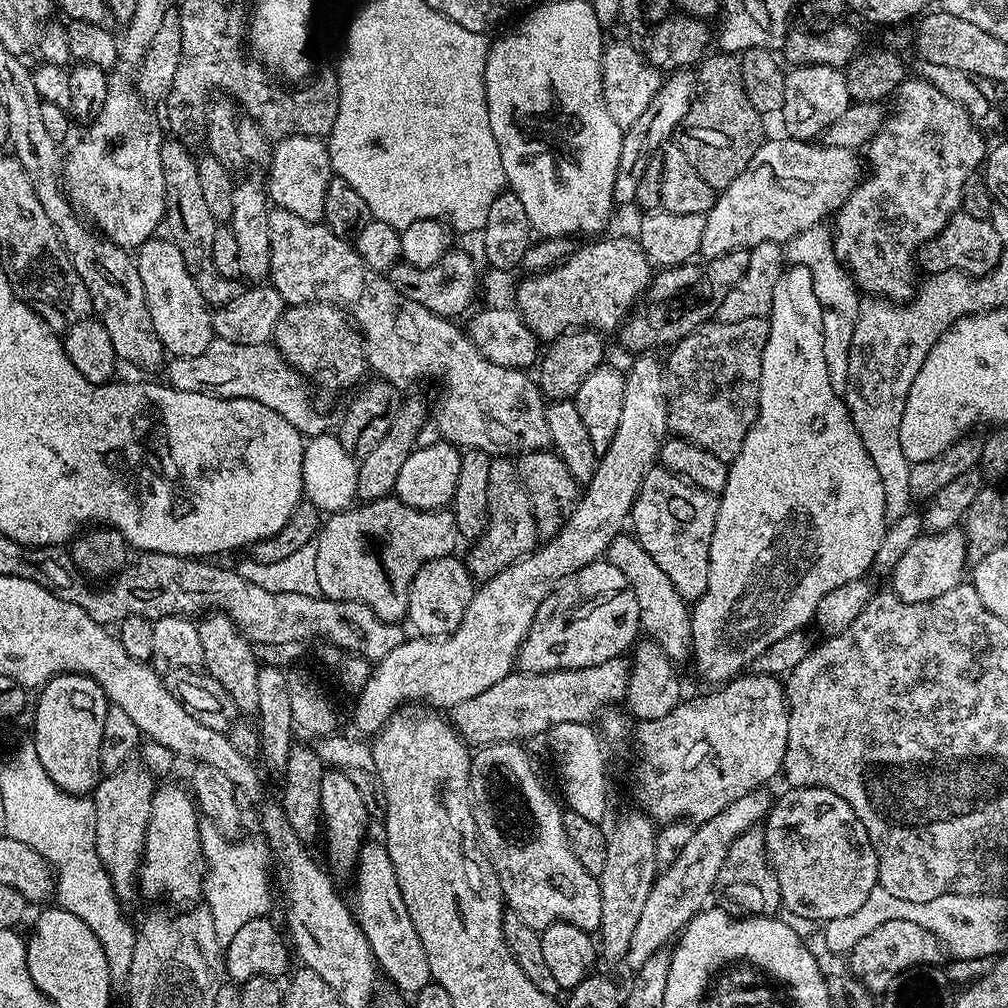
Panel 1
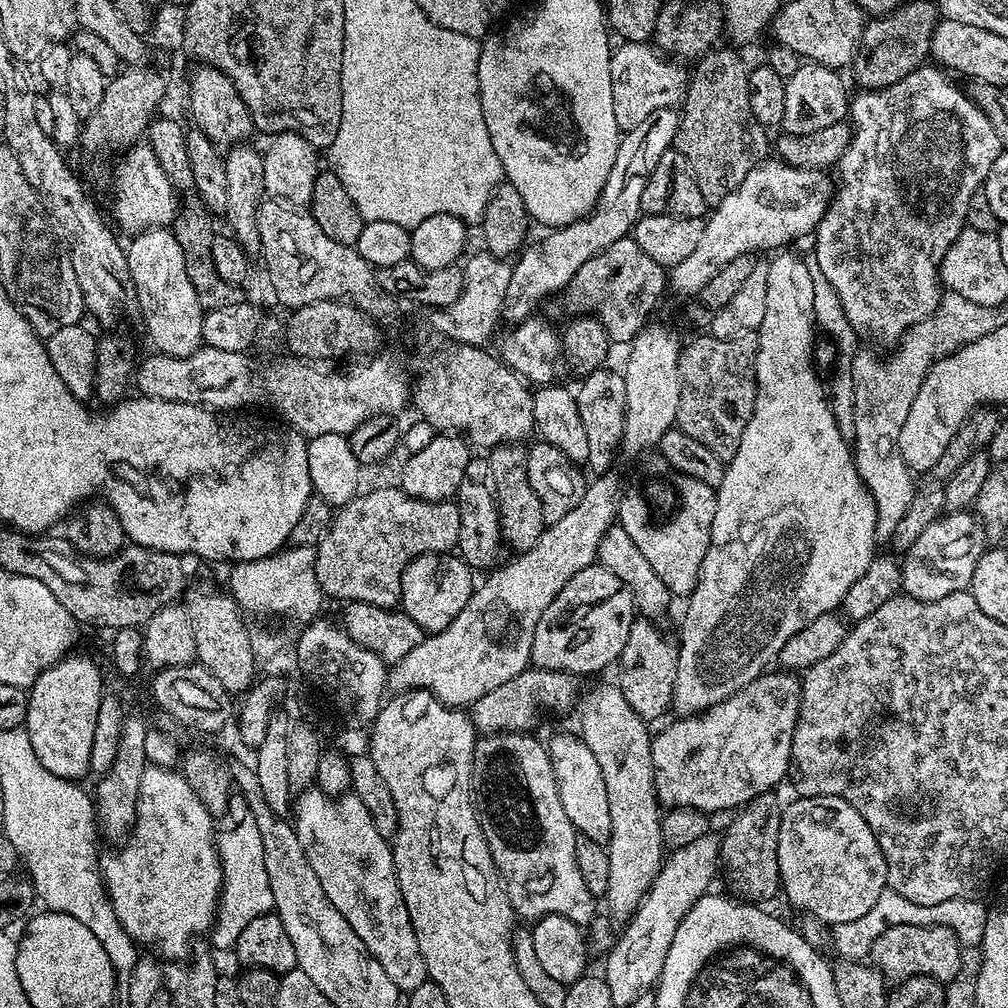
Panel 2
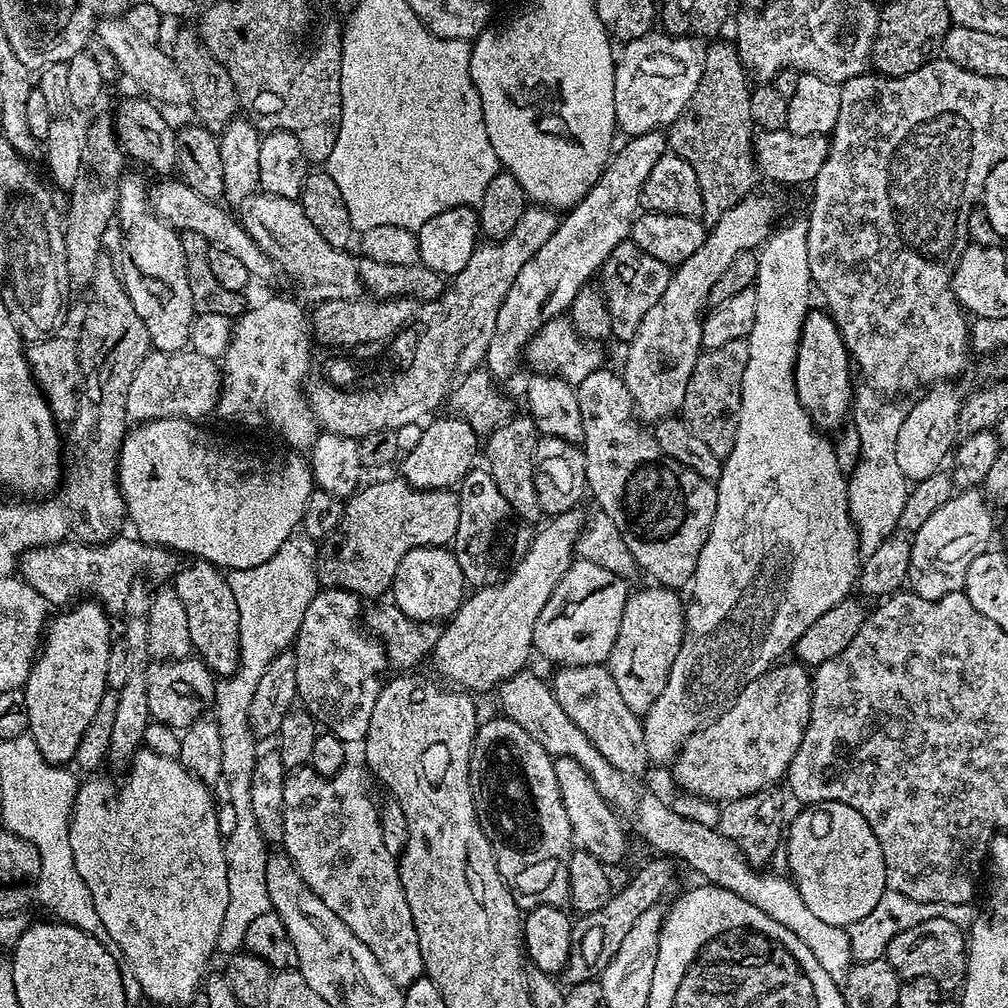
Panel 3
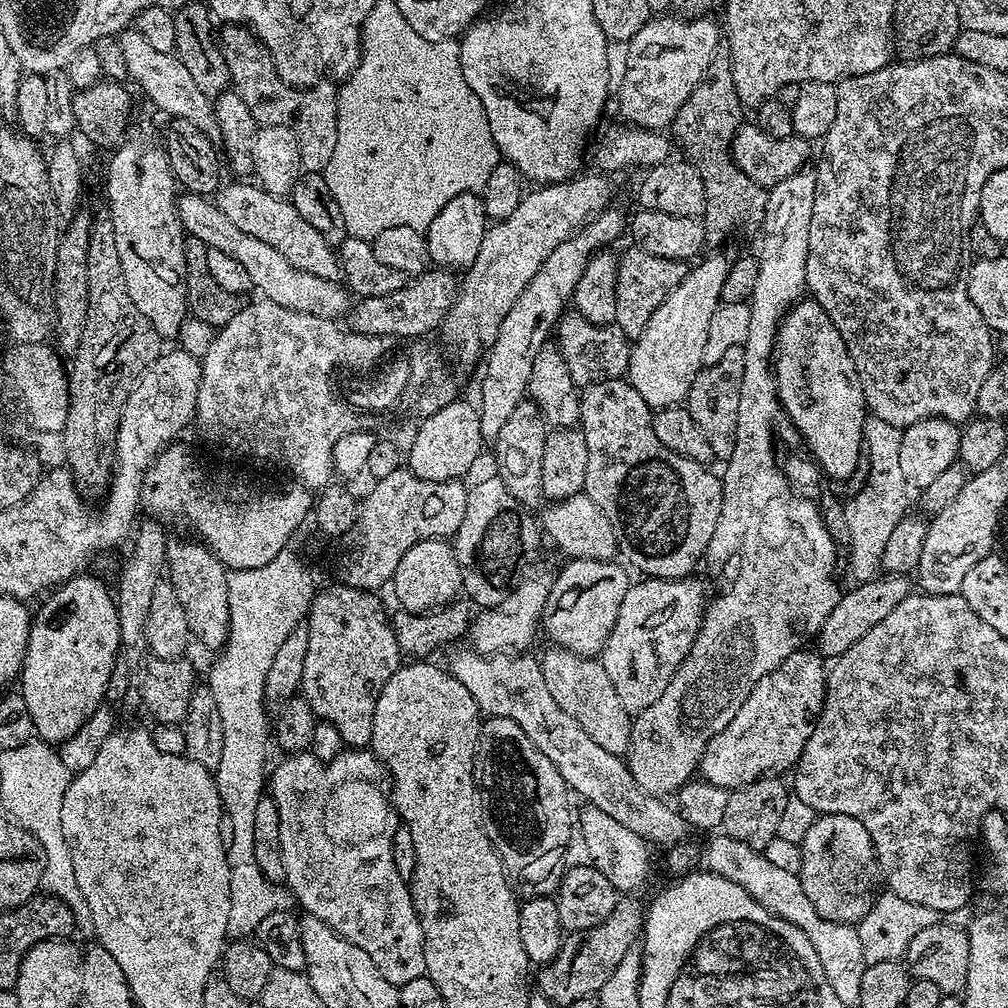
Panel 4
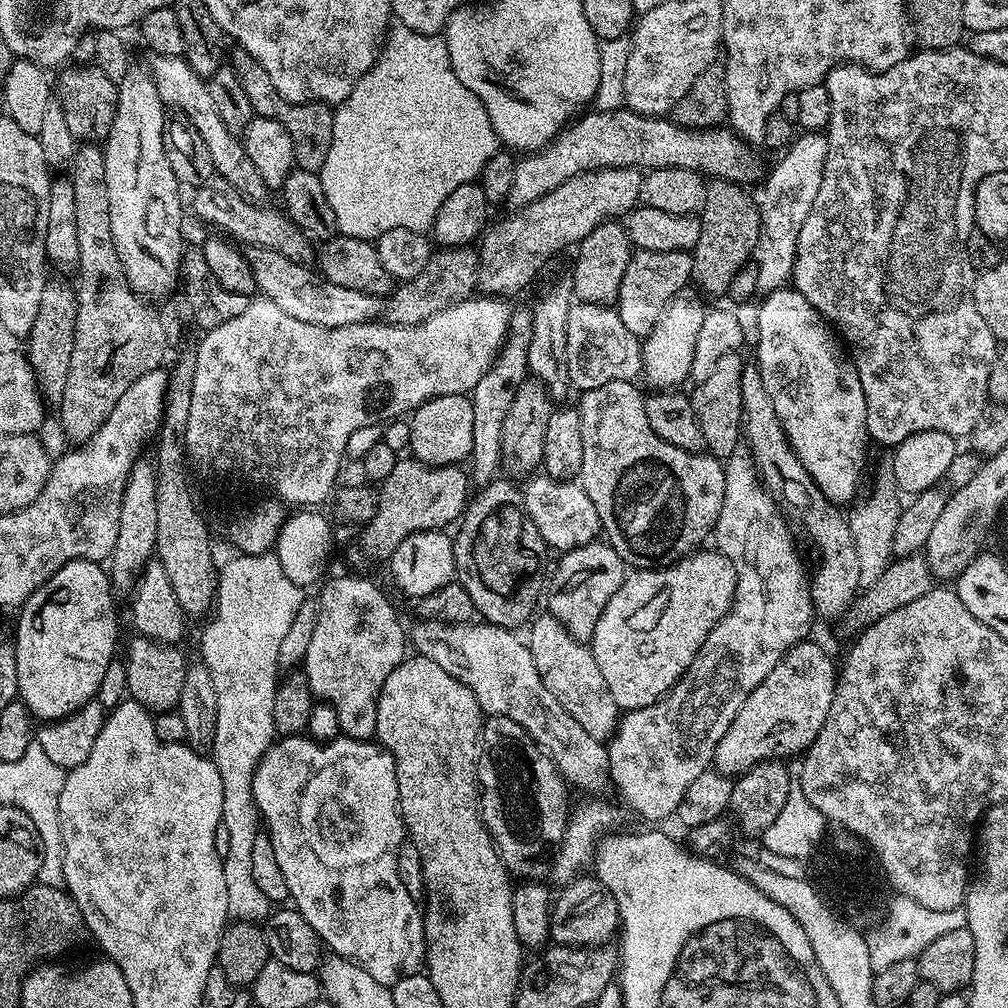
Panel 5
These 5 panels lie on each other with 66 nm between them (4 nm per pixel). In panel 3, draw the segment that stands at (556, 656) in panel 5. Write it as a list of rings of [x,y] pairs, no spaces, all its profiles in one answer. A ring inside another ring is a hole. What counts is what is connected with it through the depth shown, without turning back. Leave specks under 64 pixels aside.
[[[591,664],[590,666],[560,666],[555,669],[556,677],[551,677],[550,687],[556,695],[558,706],[566,710],[570,722],[590,738],[590,742],[619,772],[627,776],[640,778],[650,761],[646,754],[646,738],[641,717],[630,706],[626,706],[618,682],[614,682],[612,673],[604,664]]]

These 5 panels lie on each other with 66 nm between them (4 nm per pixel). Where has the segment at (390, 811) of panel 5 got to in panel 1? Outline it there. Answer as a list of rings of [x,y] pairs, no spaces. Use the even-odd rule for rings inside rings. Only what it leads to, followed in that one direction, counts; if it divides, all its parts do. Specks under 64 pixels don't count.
[[[365,843],[356,861],[354,877],[356,876],[356,904],[354,915],[363,928],[368,945],[372,947],[372,955],[376,957],[377,965],[393,980],[395,987],[404,994],[415,994],[422,990],[431,980],[430,962],[422,942],[418,938],[418,930],[414,930],[414,922],[410,922],[410,914],[406,914],[406,902],[402,902],[402,890],[398,890],[398,878],[394,874],[394,866],[390,862],[390,854],[383,843]]]

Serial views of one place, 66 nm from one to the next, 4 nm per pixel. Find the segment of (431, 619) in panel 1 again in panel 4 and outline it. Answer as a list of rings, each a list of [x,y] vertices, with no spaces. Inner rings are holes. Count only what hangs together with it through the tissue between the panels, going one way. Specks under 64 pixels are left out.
[[[447,539],[423,540],[410,546],[410,550],[406,550],[406,554],[402,554],[402,562],[398,562],[398,570],[394,570],[390,588],[396,591],[396,600],[400,603],[397,605],[406,612],[431,612],[434,608],[451,604],[453,600],[457,599],[462,588],[455,547]]]

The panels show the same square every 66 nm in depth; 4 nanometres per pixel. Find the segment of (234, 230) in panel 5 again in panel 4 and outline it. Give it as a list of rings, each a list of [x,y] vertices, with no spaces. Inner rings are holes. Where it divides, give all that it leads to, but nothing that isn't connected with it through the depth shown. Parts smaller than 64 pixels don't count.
[[[256,182],[232,183],[236,184],[221,183],[214,193],[214,203],[226,218],[230,218],[230,222],[234,222],[234,226],[266,242],[266,246],[274,246],[286,262],[298,270],[306,270],[306,274],[314,274],[323,280],[336,280],[340,276],[340,262],[333,245],[327,244],[322,234],[318,234],[318,230],[314,230],[298,210],[294,210],[291,199],[270,194]]]

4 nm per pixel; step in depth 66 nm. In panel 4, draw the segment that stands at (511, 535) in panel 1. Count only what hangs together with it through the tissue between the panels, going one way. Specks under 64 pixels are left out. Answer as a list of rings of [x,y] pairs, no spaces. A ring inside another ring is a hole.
[[[525,398],[520,401],[518,406],[514,406],[514,411],[510,413],[510,418],[506,418],[502,430],[498,430],[498,438],[494,442],[494,448],[496,448],[495,475],[500,477],[501,482],[506,486],[506,490],[510,490],[510,494],[514,494],[516,501],[525,509],[534,507],[544,496],[542,490],[542,449],[546,447],[548,431],[549,429],[545,425],[536,403],[530,398]]]

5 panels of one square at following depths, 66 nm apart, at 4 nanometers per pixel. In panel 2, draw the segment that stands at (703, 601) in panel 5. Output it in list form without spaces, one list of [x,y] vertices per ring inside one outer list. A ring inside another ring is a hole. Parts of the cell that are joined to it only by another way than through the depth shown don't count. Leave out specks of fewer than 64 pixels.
[[[647,618],[633,619],[630,626],[630,634],[626,638],[626,646],[622,646],[622,654],[618,661],[620,668],[620,680],[618,687],[621,694],[630,702],[634,714],[638,714],[645,722],[653,722],[659,716],[669,715],[672,706],[672,695],[674,694],[676,675],[678,674],[678,648],[672,644],[656,629],[657,625]]]

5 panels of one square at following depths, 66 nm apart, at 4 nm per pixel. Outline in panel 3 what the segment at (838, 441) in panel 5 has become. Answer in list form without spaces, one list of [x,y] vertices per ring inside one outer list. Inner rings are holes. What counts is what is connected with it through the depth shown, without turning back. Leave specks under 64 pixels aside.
[[[824,310],[809,311],[800,327],[800,341],[796,347],[796,393],[817,429],[836,430],[845,423],[854,395],[851,371],[848,347],[831,315]]]

